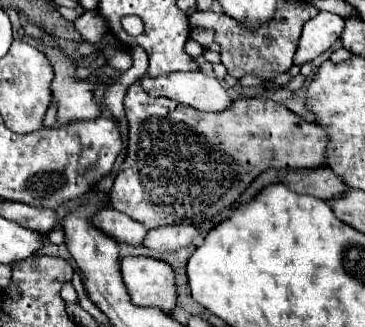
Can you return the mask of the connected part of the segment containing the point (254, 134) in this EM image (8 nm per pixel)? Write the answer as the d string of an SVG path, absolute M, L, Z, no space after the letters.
M134 82L126 96L124 96L124 110L126 110L126 118L128 118L128 156L126 156L126 164L122 164L120 174L114 180L114 186L110 190L110 204L128 214L130 218L142 222L146 228L160 228L160 226L168 226L168 224L192 224L198 226L202 222L206 222L206 218L214 218L214 214L220 214L226 206L232 206L242 192L254 182L256 176L260 176L262 172L266 172L268 168L278 168L278 170L314 170L314 168L322 168L328 166L328 144L330 144L330 136L326 134L326 128L322 128L318 122L306 122L302 116L294 114L292 110L288 110L284 104L278 104L270 98L242 98L236 100L234 106L230 106L230 110L226 112L218 112L218 114L210 114L210 112L200 112L194 110L186 104L174 102L170 98L152 98L144 92L140 82Z

